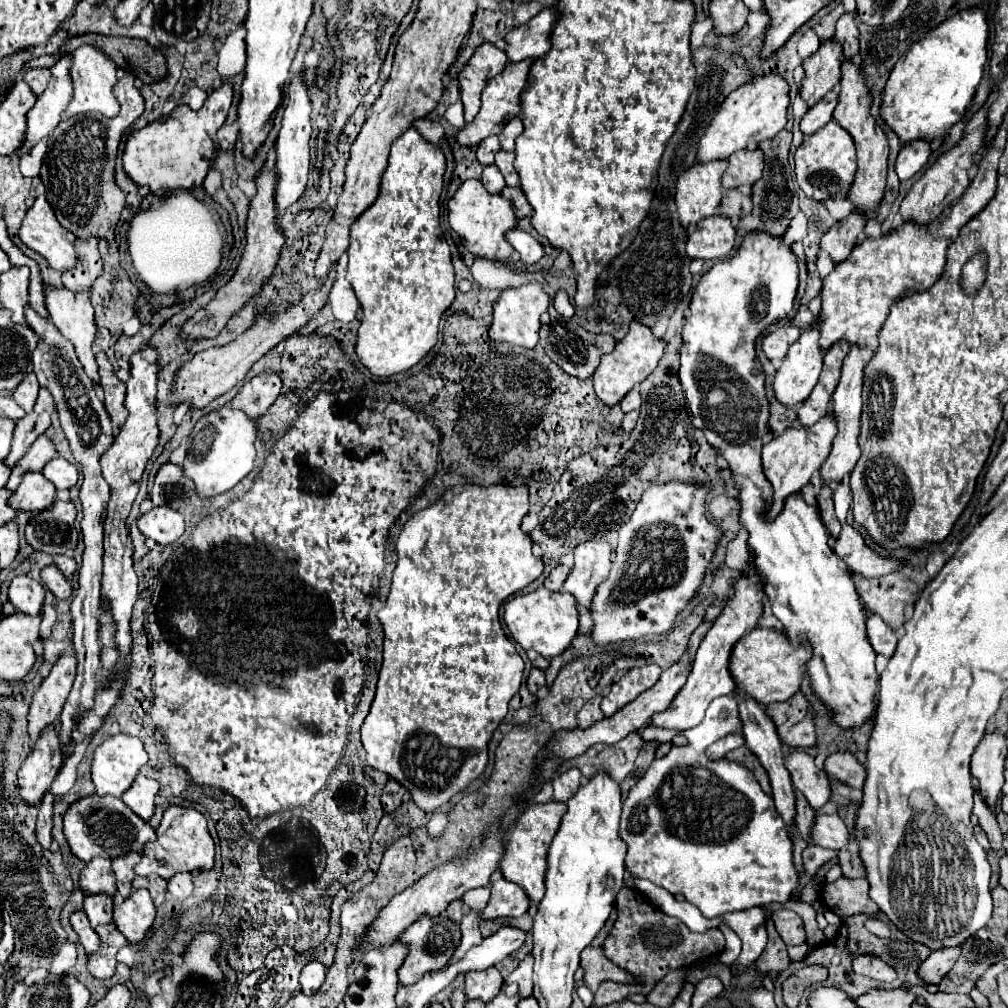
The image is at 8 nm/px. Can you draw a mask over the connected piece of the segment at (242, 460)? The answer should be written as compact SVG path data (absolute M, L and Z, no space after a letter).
M231 404L209 410L203 418L197 420L193 432L187 440L187 458L183 468L187 476L195 480L199 496L217 496L231 490L239 484L251 470L255 460L255 438L259 432L259 420L253 420L243 410L233 408Z

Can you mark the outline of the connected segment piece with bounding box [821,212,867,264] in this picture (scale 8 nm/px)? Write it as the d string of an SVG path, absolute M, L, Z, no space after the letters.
M851 212L847 218L837 222L821 238L821 252L825 252L835 264L841 264L851 254L857 236L863 232L867 218L859 212Z

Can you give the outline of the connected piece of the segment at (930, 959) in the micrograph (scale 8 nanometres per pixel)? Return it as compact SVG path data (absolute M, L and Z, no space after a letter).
M943 948L931 952L917 968L917 974L923 978L925 984L939 984L945 976L945 972L955 964L959 956L959 948Z

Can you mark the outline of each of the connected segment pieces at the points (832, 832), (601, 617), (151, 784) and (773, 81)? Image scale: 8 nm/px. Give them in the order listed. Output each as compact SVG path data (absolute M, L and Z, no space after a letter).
M815 814L815 824L811 830L811 844L819 848L829 848L829 850L839 850L847 844L847 826L843 820L833 814Z
M679 480L651 484L643 492L631 518L619 528L619 544L611 562L609 576L603 584L599 584L591 600L589 614L593 618L593 628L589 636L593 646L653 638L667 634L673 628L677 614L697 596L705 578L705 570L715 556L719 540L723 538L723 530L713 520L709 520L705 512L709 492L711 488L707 488L707 484L689 484Z
M139 774L135 778L135 782L131 784L131 788L127 788L127 792L123 792L121 800L143 820L149 820L153 816L155 810L155 796L157 796L159 784L151 778L145 778L143 774Z
M761 76L743 84L739 90L733 90L719 110L715 112L711 124L705 128L705 134L699 140L697 162L707 164L711 160L727 160L733 152L747 148L751 142L761 142L773 138L787 124L787 106L789 106L789 86L777 76Z

